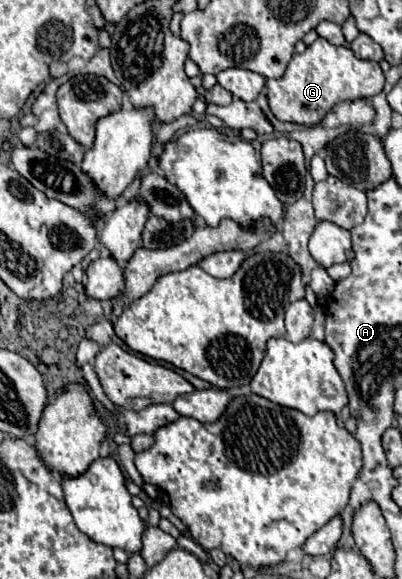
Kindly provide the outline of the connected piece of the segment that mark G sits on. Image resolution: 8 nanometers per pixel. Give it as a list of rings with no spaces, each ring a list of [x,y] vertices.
[[[317,38],[311,46],[307,46],[307,50],[303,54],[295,54],[285,70],[285,74],[277,80],[267,80],[267,100],[269,100],[269,108],[275,114],[277,120],[281,122],[297,122],[297,124],[305,124],[305,126],[313,126],[319,120],[325,118],[325,114],[331,110],[331,106],[335,106],[341,100],[357,100],[361,96],[375,96],[383,90],[385,86],[385,76],[383,70],[377,62],[373,60],[361,60],[353,54],[351,48],[345,46],[333,46],[329,44],[325,38]]]

